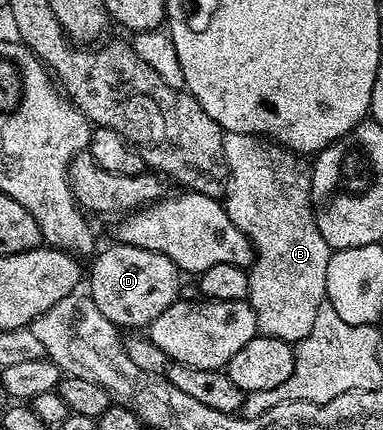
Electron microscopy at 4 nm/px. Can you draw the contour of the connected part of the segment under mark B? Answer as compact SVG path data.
M255 133L224 134L224 158L228 164L226 188L222 204L230 219L252 240L256 260L248 269L247 302L257 316L259 332L266 337L295 343L310 335L314 315L326 304L326 267L334 250L318 231L316 214L312 211L312 171L301 154L294 153L275 141Z

